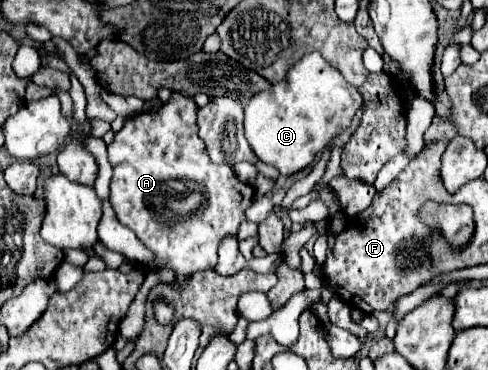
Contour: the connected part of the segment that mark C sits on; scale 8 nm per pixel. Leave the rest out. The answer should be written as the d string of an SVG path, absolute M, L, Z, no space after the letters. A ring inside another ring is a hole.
M320 52L304 54L288 72L284 82L276 82L268 92L258 92L244 108L244 136L256 156L280 170L282 176L294 174L332 144L362 108L362 94L330 66Z

